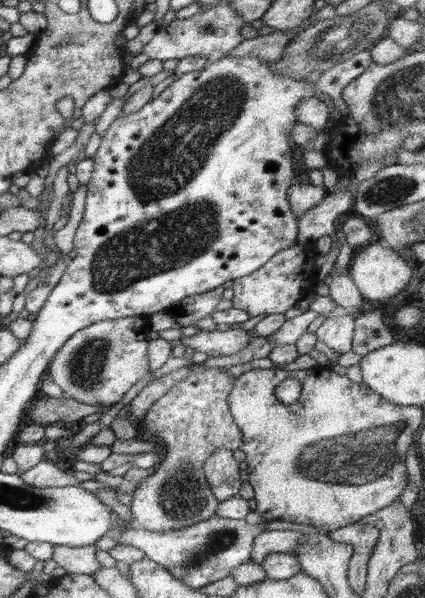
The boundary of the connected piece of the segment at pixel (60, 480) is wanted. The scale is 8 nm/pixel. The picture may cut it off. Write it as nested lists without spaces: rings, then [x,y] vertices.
[[[41,461],[39,464],[32,466],[29,470],[19,474],[20,477],[29,485],[37,488],[47,488],[48,486],[82,486],[86,490],[105,487],[95,478],[87,481],[79,481],[75,475],[71,476],[61,468],[57,467],[53,461]]]

